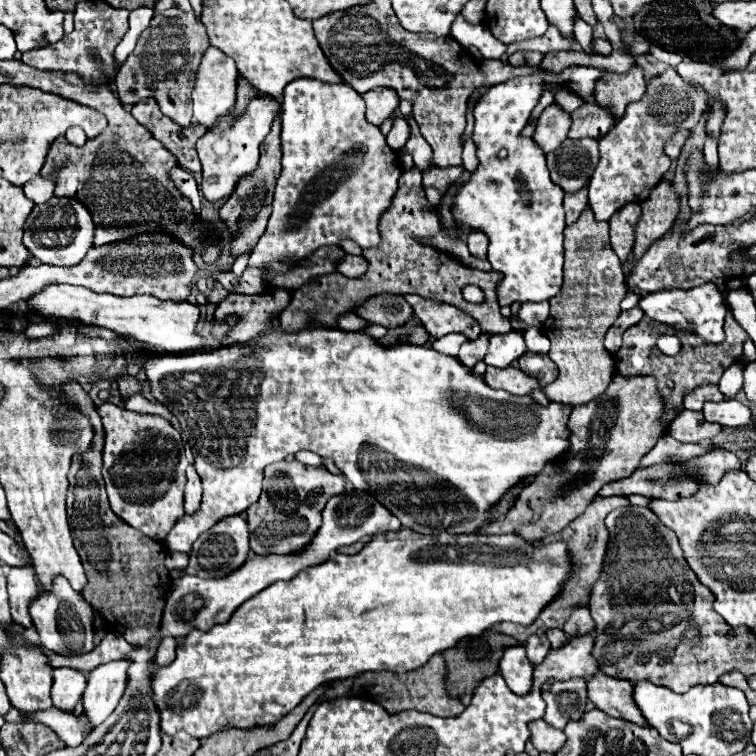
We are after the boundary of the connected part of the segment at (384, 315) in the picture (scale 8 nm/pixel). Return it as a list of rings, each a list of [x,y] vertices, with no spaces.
[[[378,294],[378,296],[368,298],[366,302],[360,302],[354,314],[358,314],[362,320],[370,324],[396,328],[396,326],[402,326],[412,316],[412,308],[402,296]]]

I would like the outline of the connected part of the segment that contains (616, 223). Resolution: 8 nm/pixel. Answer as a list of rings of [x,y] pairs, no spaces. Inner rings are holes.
[[[628,204],[624,206],[624,210],[616,212],[616,218],[612,218],[610,222],[610,240],[620,262],[626,262],[628,254],[632,252],[634,226],[640,220],[640,214],[642,214],[640,204]]]

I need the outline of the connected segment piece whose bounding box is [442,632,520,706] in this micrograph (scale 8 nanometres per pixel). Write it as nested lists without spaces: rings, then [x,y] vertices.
[[[488,632],[488,634],[484,634],[484,638],[464,638],[464,642],[460,642],[460,646],[454,646],[452,650],[446,650],[442,656],[446,658],[446,664],[448,664],[448,678],[446,678],[448,692],[454,698],[458,698],[464,706],[468,706],[478,682],[496,674],[498,672],[498,662],[502,658],[504,650],[510,648],[510,646],[518,646],[518,644],[520,644],[518,640],[514,640],[506,634]]]

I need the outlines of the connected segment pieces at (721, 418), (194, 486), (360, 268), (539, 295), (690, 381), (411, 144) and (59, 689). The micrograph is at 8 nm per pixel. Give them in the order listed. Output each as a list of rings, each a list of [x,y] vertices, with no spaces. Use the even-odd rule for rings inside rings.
[[[722,400],[722,402],[704,402],[704,418],[706,422],[716,422],[720,426],[746,426],[750,424],[750,410],[738,400]]]
[[[188,466],[188,482],[184,488],[184,512],[194,514],[200,508],[200,498],[202,498],[200,476],[196,474],[194,466]]]
[[[344,256],[336,264],[336,272],[340,272],[346,278],[358,278],[368,268],[368,262],[364,262],[362,256]]]
[[[570,66],[558,74],[540,70],[488,88],[474,106],[476,126],[472,138],[476,142],[478,168],[470,174],[470,180],[458,188],[450,208],[460,236],[468,236],[472,230],[480,230],[488,236],[488,262],[506,278],[496,286],[500,306],[550,300],[562,288],[564,192],[550,180],[544,152],[532,138],[522,138],[520,130],[538,104],[542,90],[566,85],[582,96],[584,102],[592,102],[596,78],[600,80],[602,76],[604,70],[590,66]]]
[[[728,308],[728,314],[724,318],[724,332],[726,332],[726,338],[720,342],[720,344],[714,344],[714,342],[706,342],[702,338],[698,338],[696,334],[690,334],[690,332],[682,332],[682,330],[676,330],[672,326],[666,326],[666,324],[660,324],[656,320],[652,320],[652,324],[636,324],[634,328],[630,328],[626,334],[624,334],[624,344],[622,348],[618,350],[618,354],[614,356],[616,360],[616,370],[622,374],[622,376],[654,376],[658,380],[658,386],[660,386],[660,392],[662,392],[662,398],[666,402],[666,412],[664,412],[664,422],[672,422],[680,410],[682,410],[682,398],[686,396],[688,390],[694,390],[696,386],[704,384],[704,382],[714,382],[718,384],[722,372],[740,362],[740,356],[742,356],[742,346],[748,338],[746,330],[734,320],[730,308]],[[656,334],[674,334],[680,338],[680,352],[676,356],[666,356],[658,350],[656,346]]]
[[[406,116],[406,120],[408,120],[408,124],[410,124],[410,138],[408,138],[404,150],[400,150],[400,154],[410,154],[410,156],[414,158],[416,168],[426,170],[426,168],[432,164],[432,162],[430,162],[432,150],[430,150],[428,142],[422,138],[420,128],[418,128],[418,124],[412,120],[412,116]]]
[[[56,668],[54,670],[54,684],[52,684],[52,702],[62,712],[72,712],[74,706],[80,702],[82,692],[86,686],[86,676],[68,670],[68,668]]]

